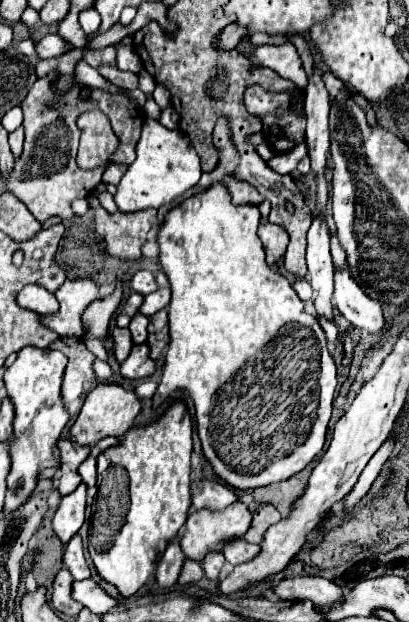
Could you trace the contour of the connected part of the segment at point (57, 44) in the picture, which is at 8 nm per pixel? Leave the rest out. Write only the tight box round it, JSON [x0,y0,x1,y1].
[35,34,75,58]

